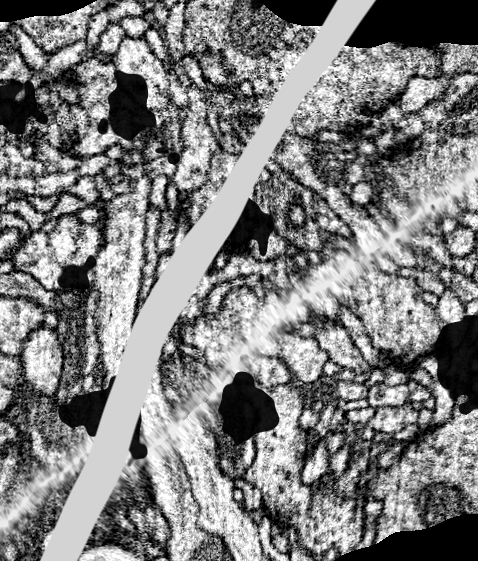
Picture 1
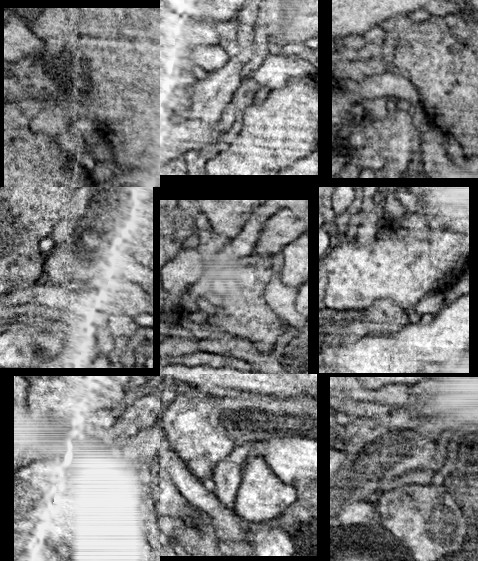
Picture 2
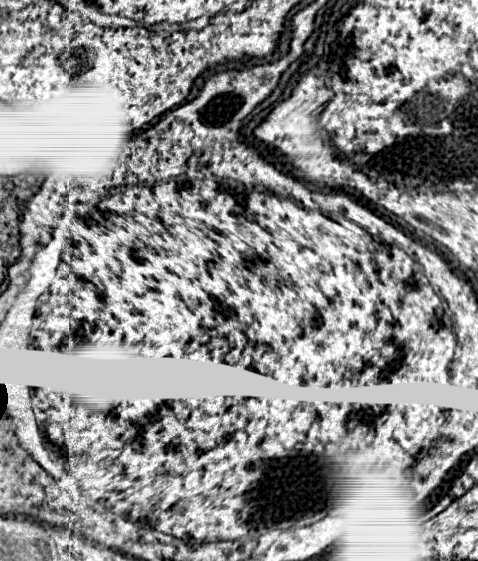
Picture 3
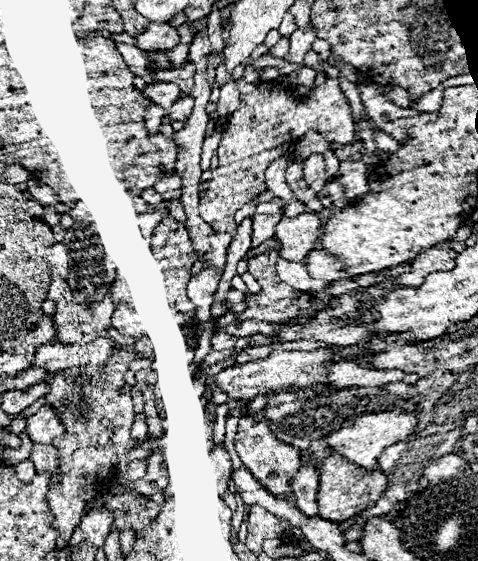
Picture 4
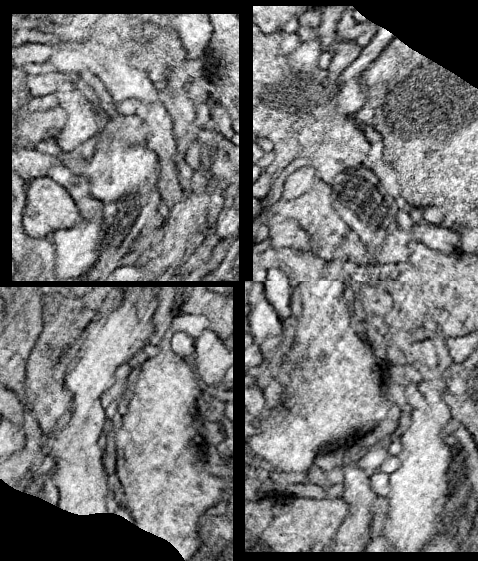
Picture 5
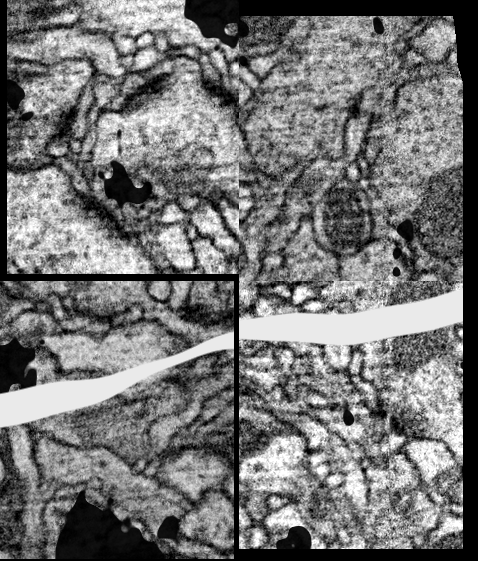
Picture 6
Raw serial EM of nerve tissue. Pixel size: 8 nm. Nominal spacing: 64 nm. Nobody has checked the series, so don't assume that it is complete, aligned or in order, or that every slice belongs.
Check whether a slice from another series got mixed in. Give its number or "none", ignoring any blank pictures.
3

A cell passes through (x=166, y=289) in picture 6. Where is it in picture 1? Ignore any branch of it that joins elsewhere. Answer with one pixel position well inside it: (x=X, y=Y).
(x=270, y=373)

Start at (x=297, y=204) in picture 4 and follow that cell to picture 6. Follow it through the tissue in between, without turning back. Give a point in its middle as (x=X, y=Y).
(x=172, y=213)

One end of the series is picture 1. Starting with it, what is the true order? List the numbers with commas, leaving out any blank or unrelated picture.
1, 2, 4, 5, 6

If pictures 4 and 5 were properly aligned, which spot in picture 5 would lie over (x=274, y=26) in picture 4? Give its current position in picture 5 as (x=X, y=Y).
(x=394, y=473)

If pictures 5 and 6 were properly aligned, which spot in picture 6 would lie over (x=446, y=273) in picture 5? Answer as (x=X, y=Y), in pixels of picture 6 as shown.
(x=331, y=115)

